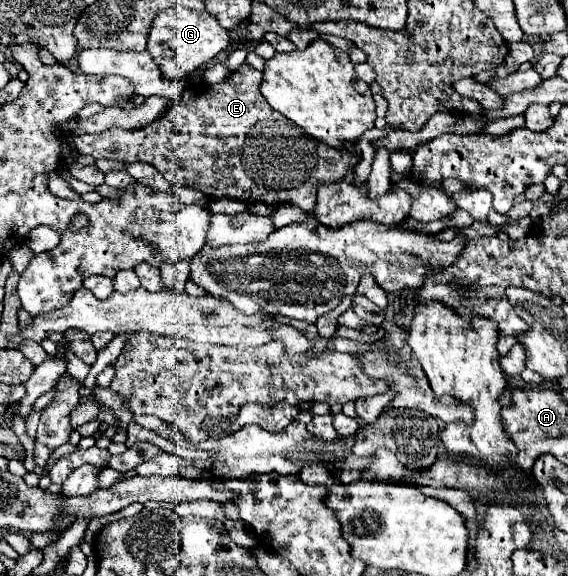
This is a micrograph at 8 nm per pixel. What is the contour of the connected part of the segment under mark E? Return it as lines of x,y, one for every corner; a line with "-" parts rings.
242,64
238,70
220,84
188,84
180,98
170,104
170,108
152,124
140,130
108,128
100,134
82,134
74,136
74,144
80,154
90,154
94,158
122,160
126,164
146,162
152,164
172,186
186,186
200,190
208,198
232,198
246,204
262,202
270,208
280,204
292,204
302,210
316,208
316,190
324,184
340,182
348,170
360,162
350,150
334,150
324,142
306,134
300,126
286,120
264,102
260,94
260,82
264,80
262,72
250,64

